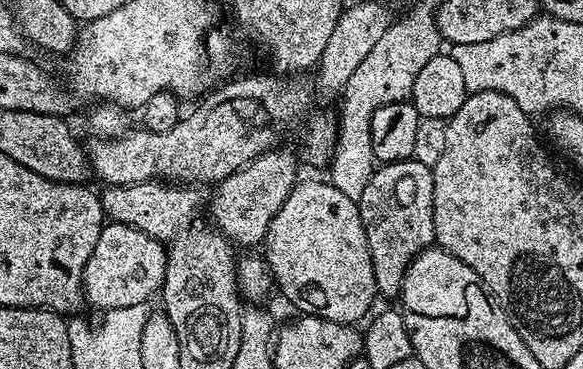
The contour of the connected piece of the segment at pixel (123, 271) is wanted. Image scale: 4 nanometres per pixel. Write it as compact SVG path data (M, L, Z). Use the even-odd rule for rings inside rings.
M108 221L89 252L89 260L83 266L83 298L99 312L113 308L129 308L150 299L150 294L158 295L163 285L163 269L167 267L167 250L159 247L158 237L135 226L126 226L120 222Z

